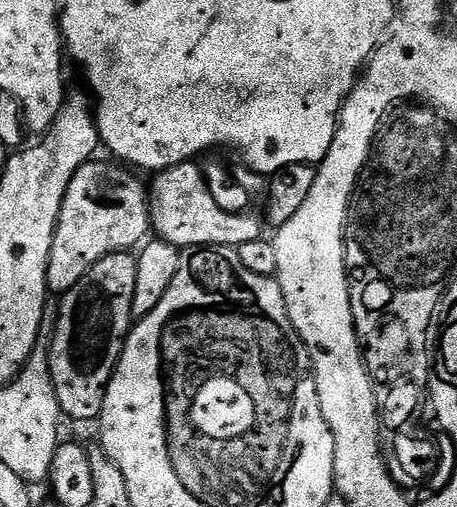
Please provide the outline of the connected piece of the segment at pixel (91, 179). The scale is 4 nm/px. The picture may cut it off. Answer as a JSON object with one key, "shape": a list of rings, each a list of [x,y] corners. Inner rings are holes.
{"shape":[[[88,162],[77,170],[77,174],[73,174],[69,182],[69,190],[61,202],[61,214],[57,218],[57,230],[53,234],[53,250],[49,250],[48,293],[68,292],[73,286],[77,286],[77,282],[81,282],[81,278],[98,260],[114,252],[131,252],[138,249],[152,231],[151,201],[145,184],[142,184],[137,177],[130,176],[135,174],[122,167],[119,169],[111,164],[95,163]]]}

